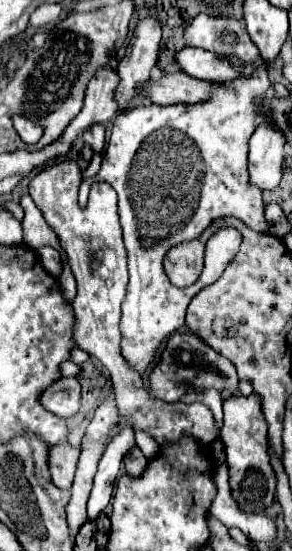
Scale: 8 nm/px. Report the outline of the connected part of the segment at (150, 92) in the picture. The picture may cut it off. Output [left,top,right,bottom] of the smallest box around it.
[141,73,211,105]

